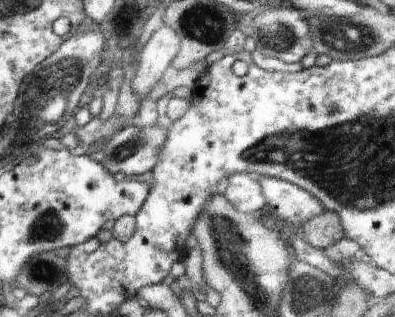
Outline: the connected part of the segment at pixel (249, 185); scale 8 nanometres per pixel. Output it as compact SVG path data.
M236 172L227 179L228 187L223 197L234 209L246 214L260 214L267 209L260 185L253 175Z

